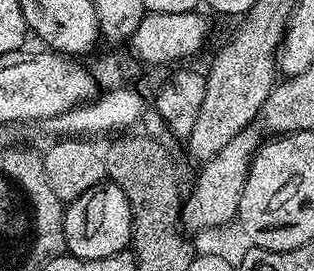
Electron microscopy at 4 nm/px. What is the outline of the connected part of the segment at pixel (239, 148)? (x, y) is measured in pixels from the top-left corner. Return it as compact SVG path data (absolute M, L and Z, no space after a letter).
M247 128L232 136L212 160L201 163L202 171L194 184L190 195L185 195L182 204L181 225L190 230L214 230L217 226L226 226L237 219L240 208L240 196L244 192L246 177L250 171L250 161L254 159L260 145L260 137L254 128Z

